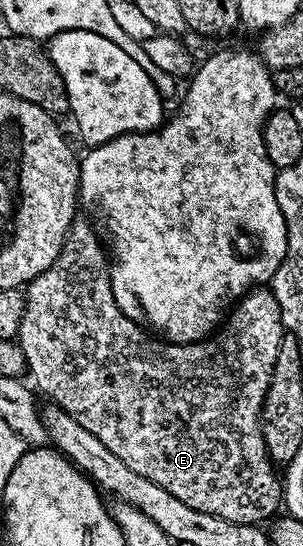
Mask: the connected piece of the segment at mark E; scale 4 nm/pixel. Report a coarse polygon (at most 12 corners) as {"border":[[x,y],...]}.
{"border":[[73,221],[23,291],[27,373],[198,512],[271,519],[280,341],[253,288],[169,344]]}

